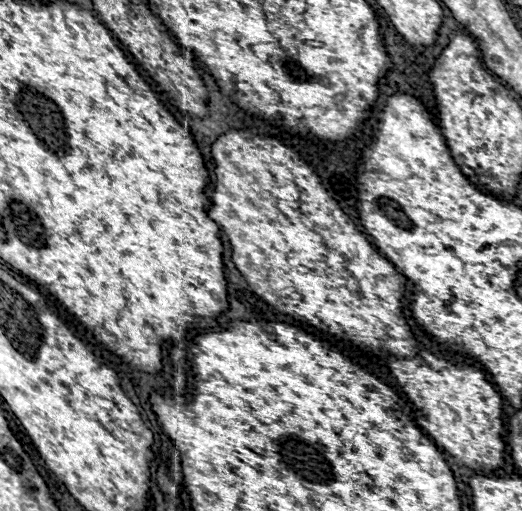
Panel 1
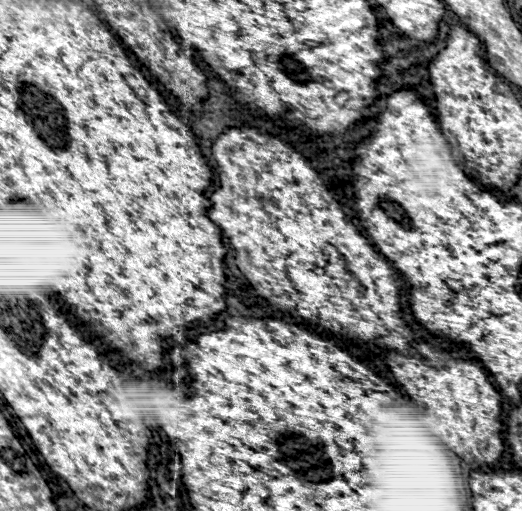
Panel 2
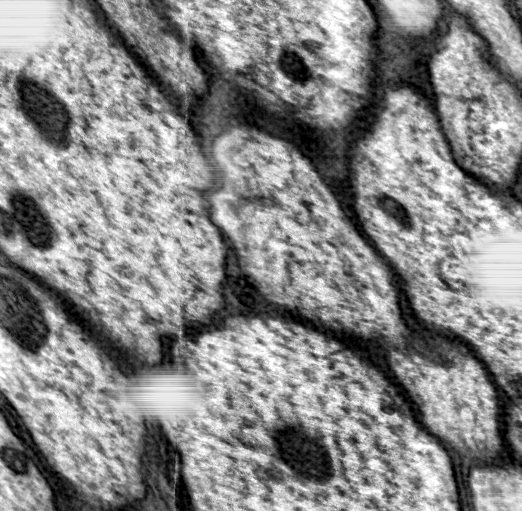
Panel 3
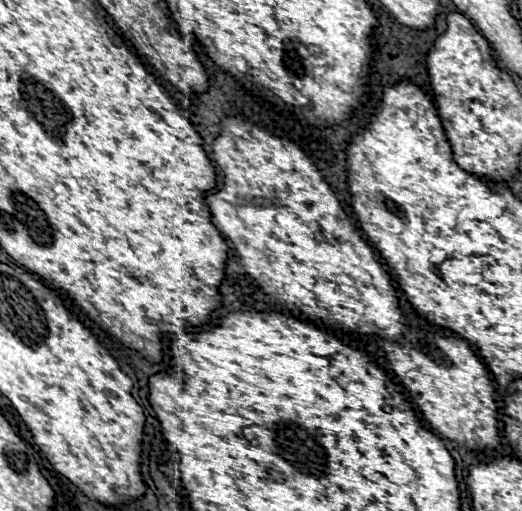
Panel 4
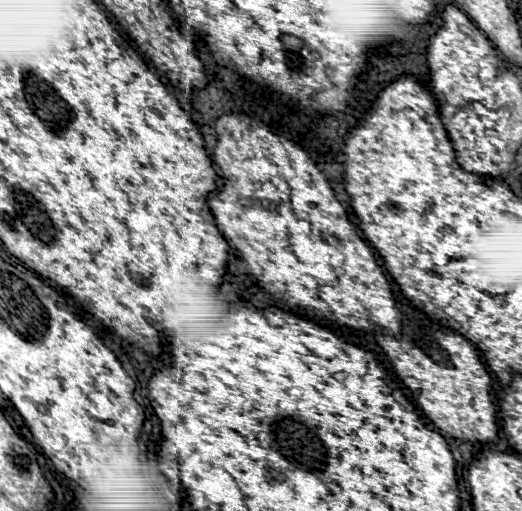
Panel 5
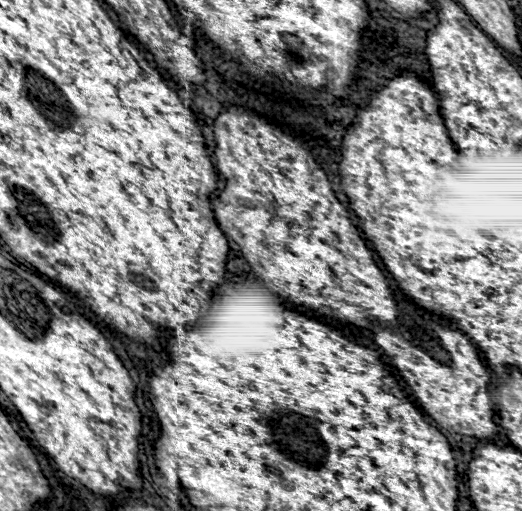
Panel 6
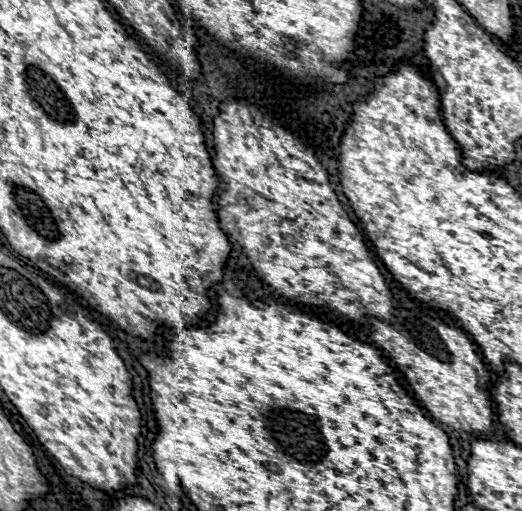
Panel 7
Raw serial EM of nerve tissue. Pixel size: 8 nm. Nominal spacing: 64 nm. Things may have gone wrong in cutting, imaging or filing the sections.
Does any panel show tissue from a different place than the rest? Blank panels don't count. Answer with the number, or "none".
none

